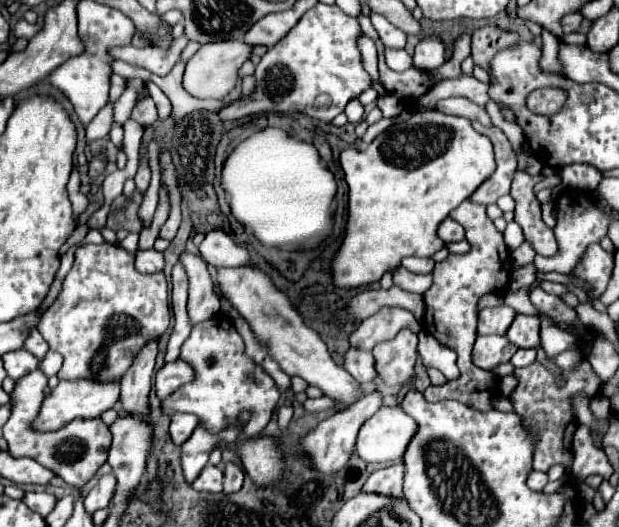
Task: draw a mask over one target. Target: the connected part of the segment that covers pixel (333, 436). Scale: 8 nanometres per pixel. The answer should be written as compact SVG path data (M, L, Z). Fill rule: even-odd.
M371 393L371 395L365 395L363 399L359 399L357 403L353 403L351 407L347 407L345 411L339 411L335 413L333 417L321 421L303 441L301 441L301 451L305 451L309 457L311 457L311 463L319 469L319 471L325 471L325 473L337 473L347 461L349 461L349 455L353 453L355 449L355 439L357 439L357 433L361 429L361 425L381 407L381 395L379 393Z

